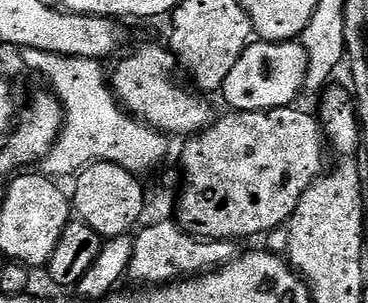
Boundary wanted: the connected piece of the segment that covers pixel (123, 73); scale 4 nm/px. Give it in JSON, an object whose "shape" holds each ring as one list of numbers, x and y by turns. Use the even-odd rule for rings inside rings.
{"shape":[[145,42,134,54,116,59,118,62,113,70,113,76,111,72,113,95,134,118,140,119,164,135,192,136,209,125,211,115,209,115,208,108,196,98,198,97,196,93,188,94,173,79,175,59,162,43,161,46,157,42]]}

